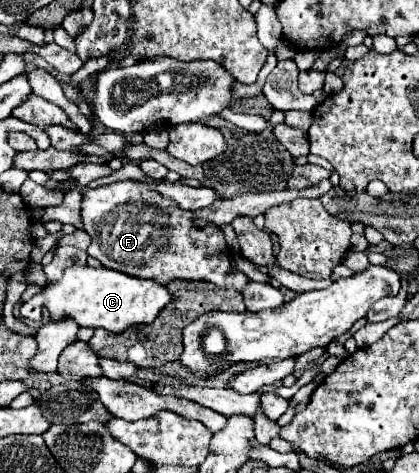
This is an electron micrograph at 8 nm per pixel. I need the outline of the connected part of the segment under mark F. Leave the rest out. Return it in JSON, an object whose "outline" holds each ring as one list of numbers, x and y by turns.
{"outline":[[117,181,109,185,99,185,95,189,87,189,81,201,81,225,83,231,91,235,91,245,87,253,97,259,103,267,121,271,125,275,137,279,153,279,161,285,167,285,175,277,183,279,201,279,211,281,221,287,233,287,243,291,247,285,247,277,239,271,231,271,231,259,225,255,227,243,221,229,193,229,193,221,189,221,191,211,179,209,175,201,161,197,157,191,151,191,143,183,135,181]]}

